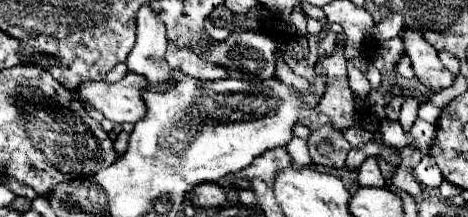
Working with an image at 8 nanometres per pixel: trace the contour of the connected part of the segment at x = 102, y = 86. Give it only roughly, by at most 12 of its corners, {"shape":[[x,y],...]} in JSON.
{"shape":[[127,74],[115,84],[81,82],[79,100],[115,124],[145,114],[145,78]]}

